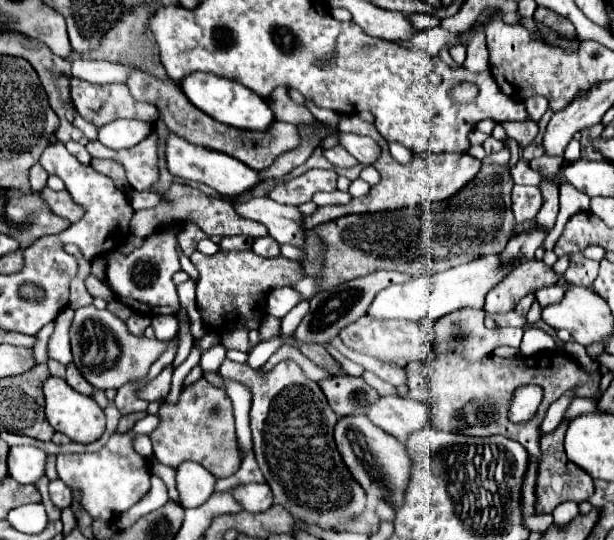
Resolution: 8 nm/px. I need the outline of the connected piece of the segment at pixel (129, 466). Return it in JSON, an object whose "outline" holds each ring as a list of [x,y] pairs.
{"outline":[[[145,416],[135,424],[135,428],[127,434],[113,434],[109,442],[93,454],[59,454],[57,456],[57,476],[71,488],[79,490],[83,496],[83,508],[101,520],[111,520],[133,504],[137,504],[151,488],[149,484],[149,464],[143,456],[139,456],[131,442],[135,434],[149,434],[157,428],[159,416]]]}

